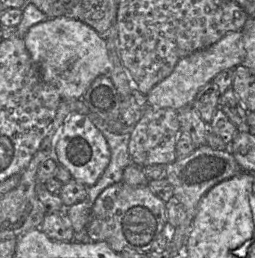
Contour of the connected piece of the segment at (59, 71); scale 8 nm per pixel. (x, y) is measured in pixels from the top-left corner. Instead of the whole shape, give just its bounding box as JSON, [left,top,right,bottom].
[23,17,110,99]

